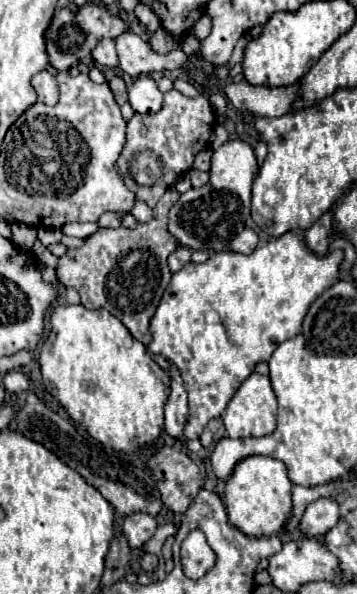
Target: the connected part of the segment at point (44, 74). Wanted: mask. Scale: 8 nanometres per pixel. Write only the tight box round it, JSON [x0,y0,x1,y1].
[32,70,58,106]

